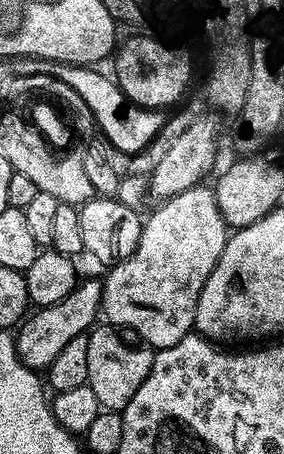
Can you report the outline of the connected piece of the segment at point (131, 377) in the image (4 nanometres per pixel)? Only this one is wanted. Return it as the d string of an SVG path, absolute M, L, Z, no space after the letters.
M96 325L91 328L88 335L89 353L86 357L88 370L87 387L94 389L94 397L98 397L101 408L117 413L123 412L125 405L138 393L142 381L152 368L153 348L147 345L131 347L123 339L121 332L111 325Z

